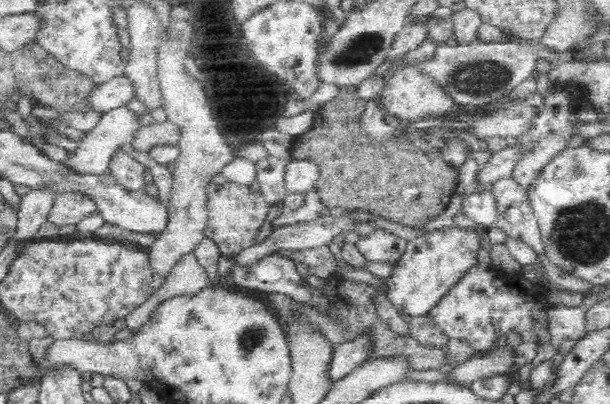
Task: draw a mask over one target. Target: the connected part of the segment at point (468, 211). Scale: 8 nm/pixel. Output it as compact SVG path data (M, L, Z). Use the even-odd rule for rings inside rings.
M488 188L473 189L472 195L464 197L461 212L485 228L493 227L497 218L494 195Z

